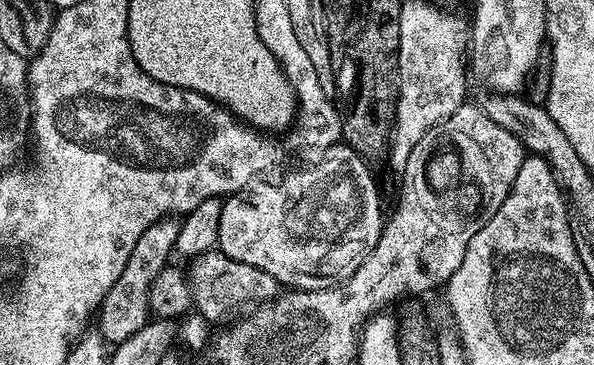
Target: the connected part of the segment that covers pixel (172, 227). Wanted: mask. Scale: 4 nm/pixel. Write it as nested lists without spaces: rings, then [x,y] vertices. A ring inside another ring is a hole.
[[[175,215],[165,216],[164,219],[151,224],[142,234],[142,238],[138,238],[134,254],[130,254],[130,262],[126,262],[126,270],[122,270],[118,282],[110,286],[103,302],[98,305],[98,313],[100,312],[98,330],[107,343],[118,345],[148,323],[150,286],[154,286],[154,278],[158,278],[158,274],[169,267],[171,260],[168,259],[174,256],[180,226],[181,221]]]

